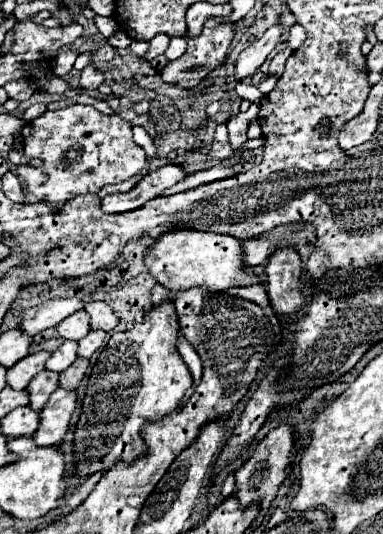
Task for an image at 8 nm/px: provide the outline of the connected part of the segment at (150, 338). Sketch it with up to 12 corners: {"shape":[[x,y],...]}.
{"shape":[[172,300],[112,332],[76,426],[76,476],[146,452],[192,374]]}

